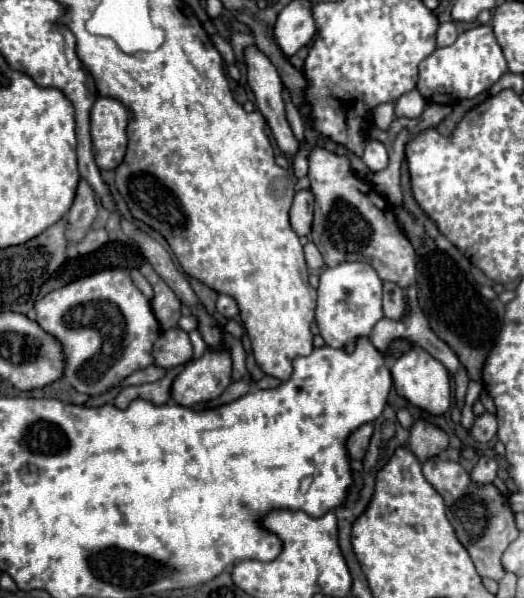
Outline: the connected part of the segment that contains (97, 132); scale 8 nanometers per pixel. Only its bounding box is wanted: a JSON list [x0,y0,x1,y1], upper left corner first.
[92,97,128,169]

